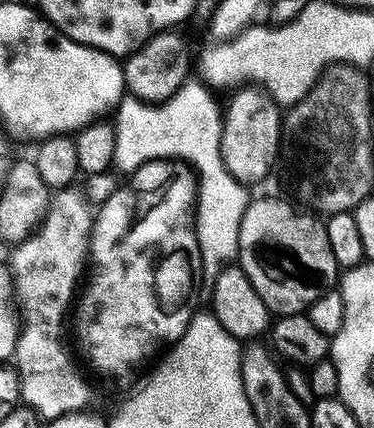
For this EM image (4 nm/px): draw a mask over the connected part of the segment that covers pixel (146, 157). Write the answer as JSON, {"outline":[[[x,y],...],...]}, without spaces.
{"outline":[[[188,80],[167,102],[151,104],[126,96],[118,103],[112,118],[116,132],[115,171],[132,172],[156,157],[177,156],[190,162],[199,175],[194,231],[198,237],[202,265],[196,294],[202,300],[210,299],[220,272],[237,259],[240,220],[244,220],[246,205],[252,201],[251,191],[236,181],[228,168],[224,168],[224,160],[220,156],[222,114],[220,106],[218,110],[217,104],[206,93],[207,87],[201,81]]]}

